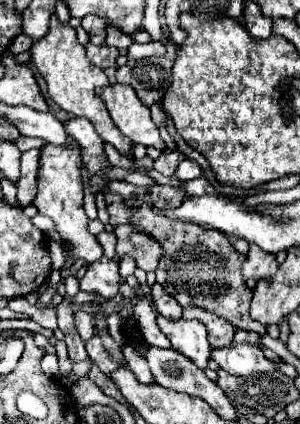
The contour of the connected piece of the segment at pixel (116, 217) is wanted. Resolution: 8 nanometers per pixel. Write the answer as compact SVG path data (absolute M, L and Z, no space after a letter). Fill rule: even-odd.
M105 190L105 202L107 202L107 210L109 210L109 220L113 226L131 220L141 230L149 232L155 240L159 240L159 244L163 244L165 254L159 260L159 268L155 270L157 280L167 290L167 294L171 294L181 306L199 306L217 316L223 316L235 328L255 330L261 336L267 334L267 326L263 326L261 322L255 322L249 316L249 302L253 298L253 292L247 288L243 274L241 274L245 256L239 254L231 246L229 238L223 232L211 230L211 228L201 228L199 234L189 236L189 250L187 250L187 222L165 218L163 214L157 214L151 204L143 204L139 210L131 210L123 204L123 200L119 196L111 194L109 190Z

